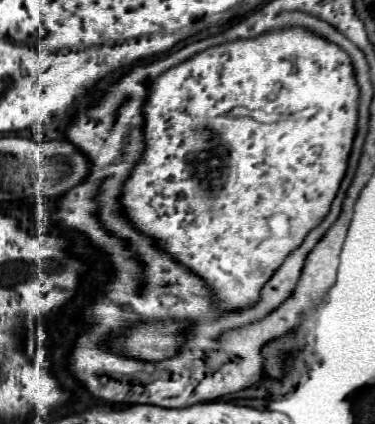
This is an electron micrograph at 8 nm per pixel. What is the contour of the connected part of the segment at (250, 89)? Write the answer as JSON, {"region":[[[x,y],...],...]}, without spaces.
{"region":[[[281,29],[255,37],[249,41],[233,41],[229,45],[219,45],[193,55],[189,61],[165,71],[149,89],[145,103],[145,155],[129,177],[123,193],[123,205],[129,219],[147,235],[151,235],[159,245],[163,245],[177,261],[193,269],[203,277],[211,289],[213,297],[223,311],[249,307],[257,301],[261,285],[273,275],[273,271],[283,263],[283,259],[303,241],[303,237],[325,217],[329,205],[339,189],[339,183],[347,169],[347,159],[351,143],[357,129],[357,103],[359,89],[353,75],[353,65],[345,51],[337,45],[313,35],[305,29]]]}

